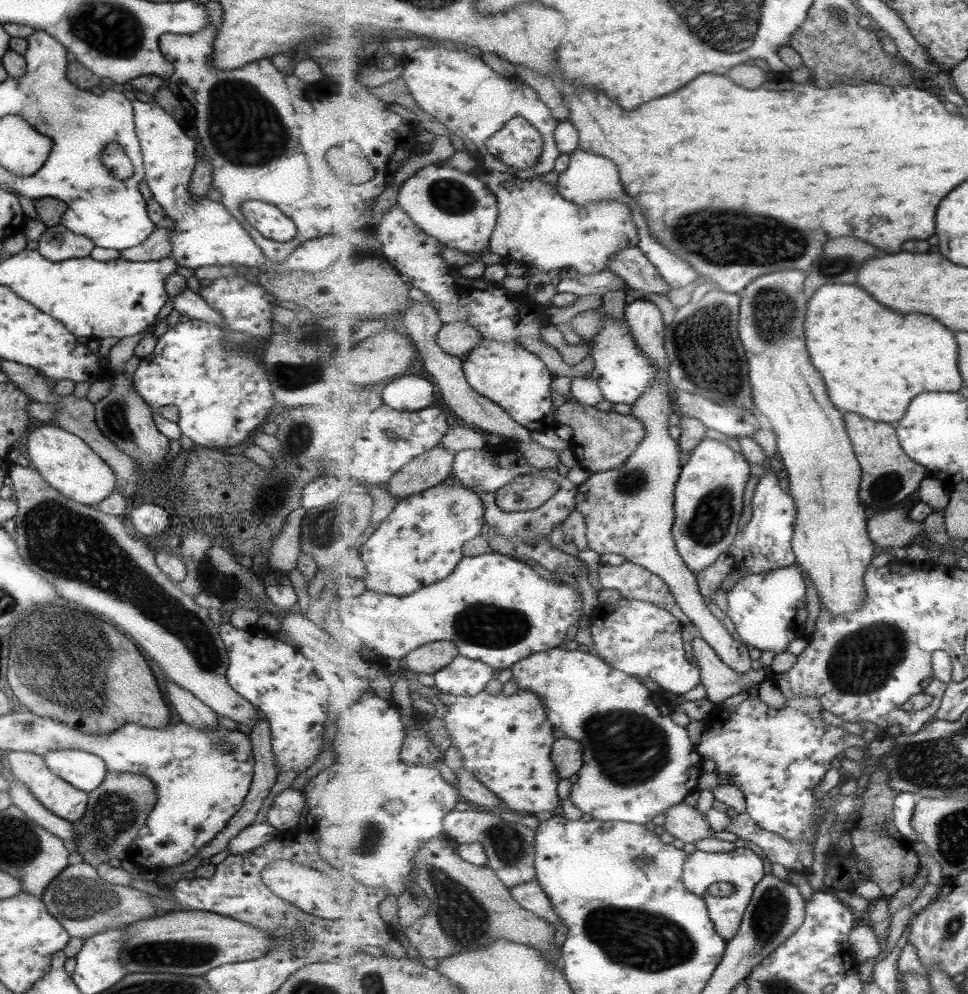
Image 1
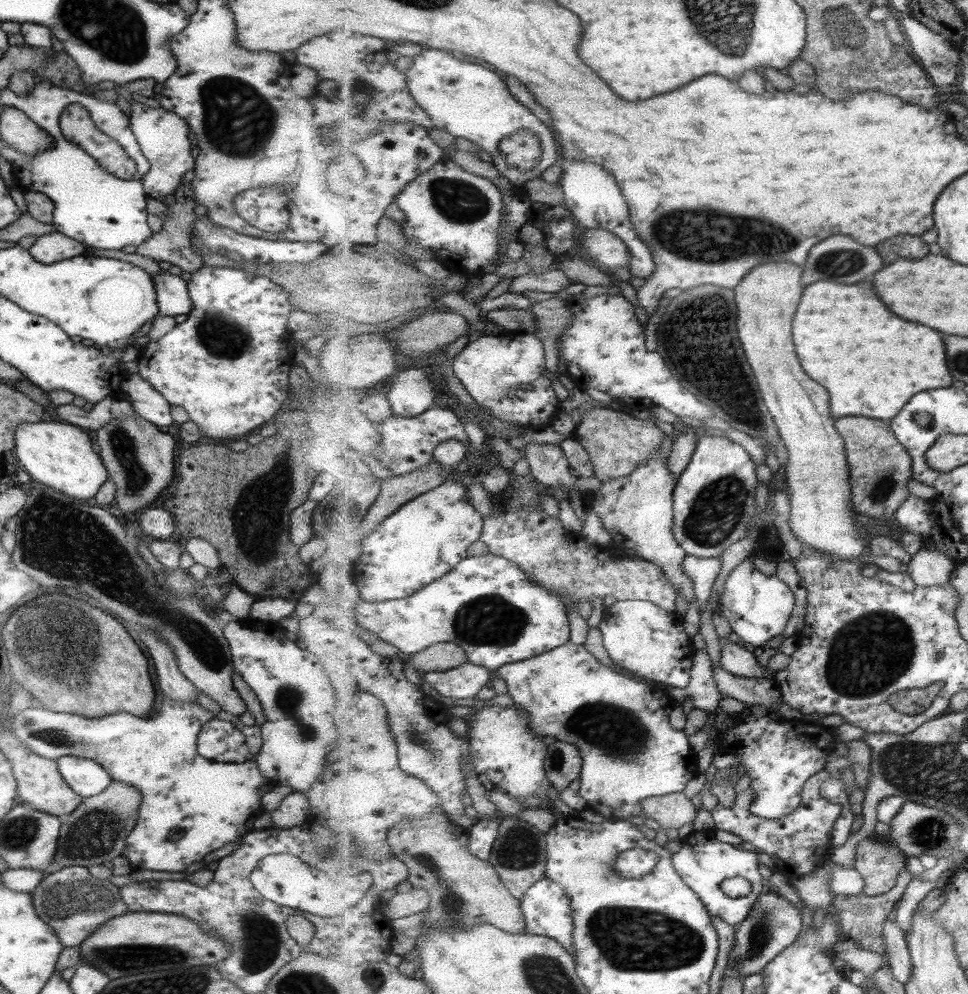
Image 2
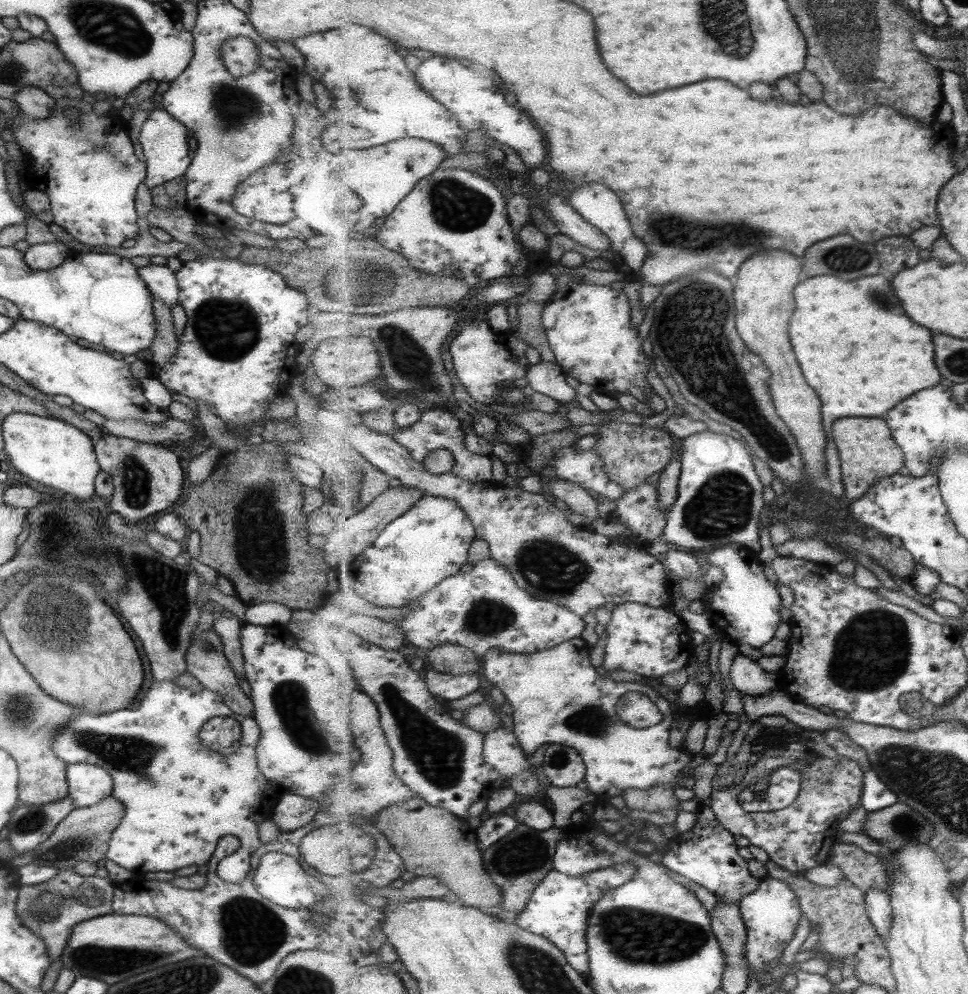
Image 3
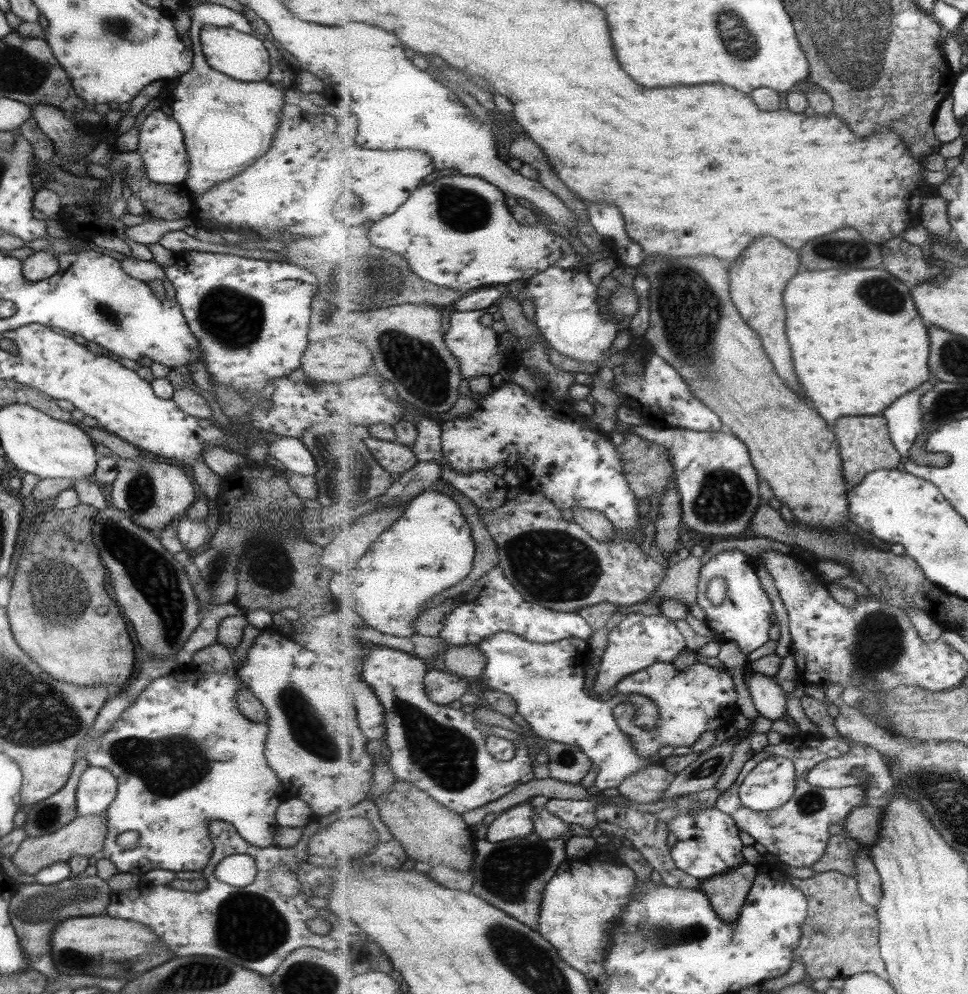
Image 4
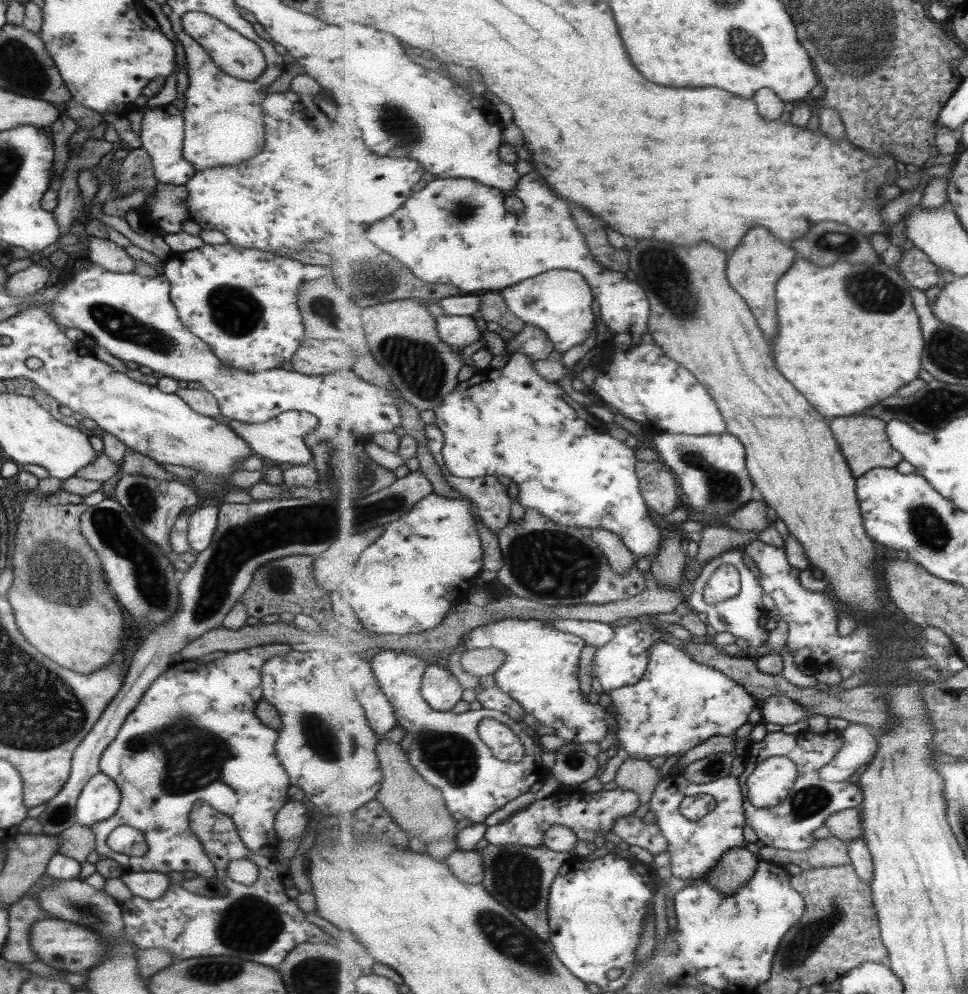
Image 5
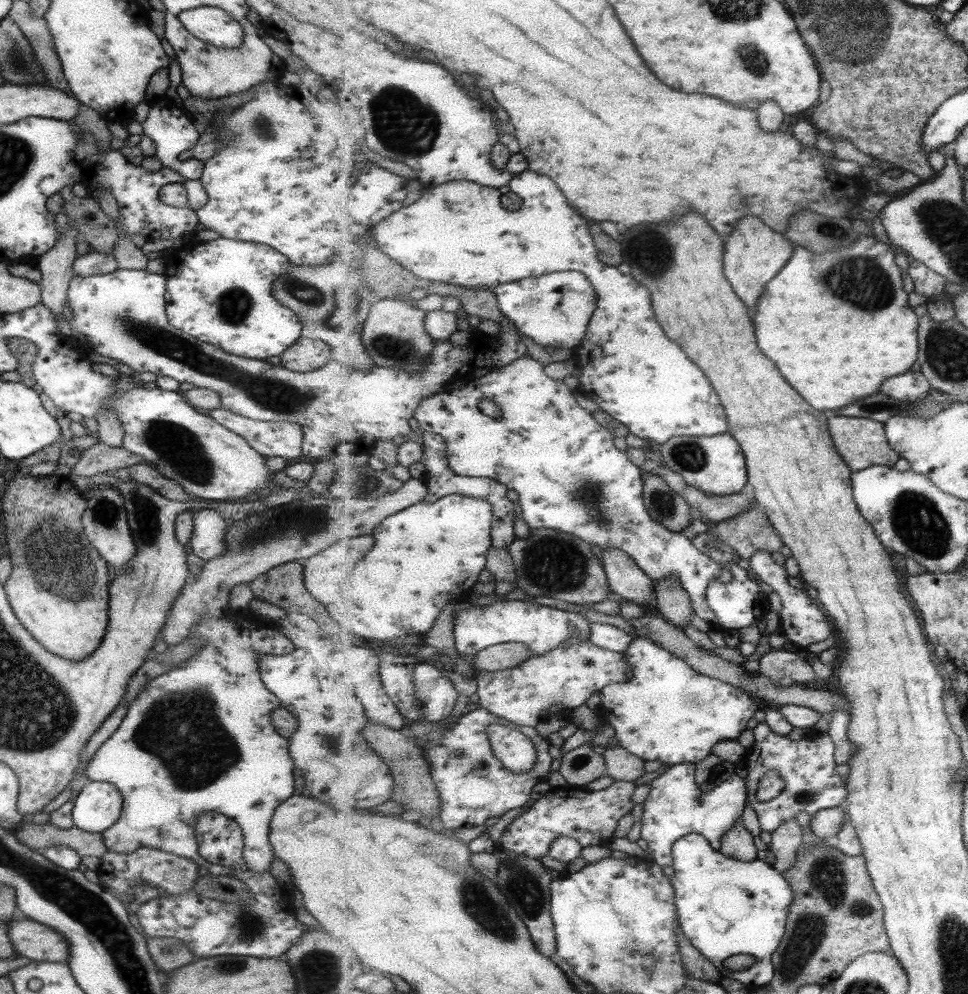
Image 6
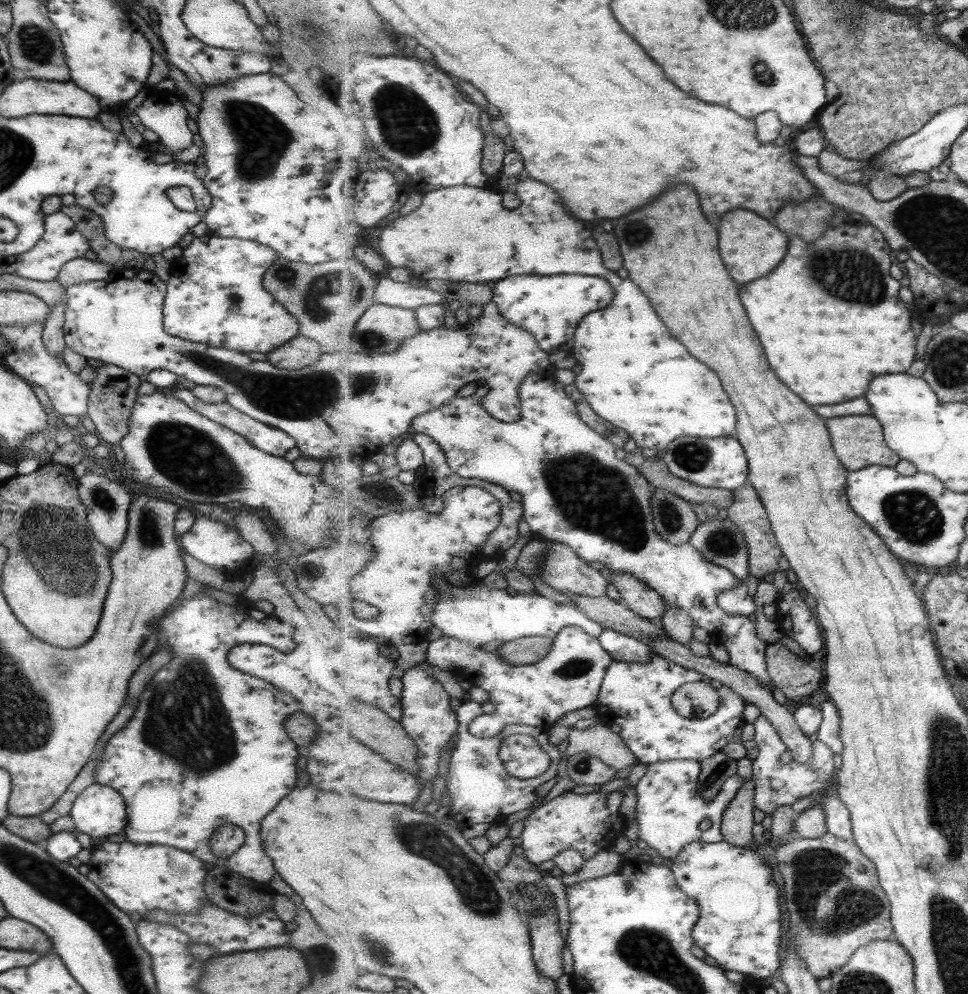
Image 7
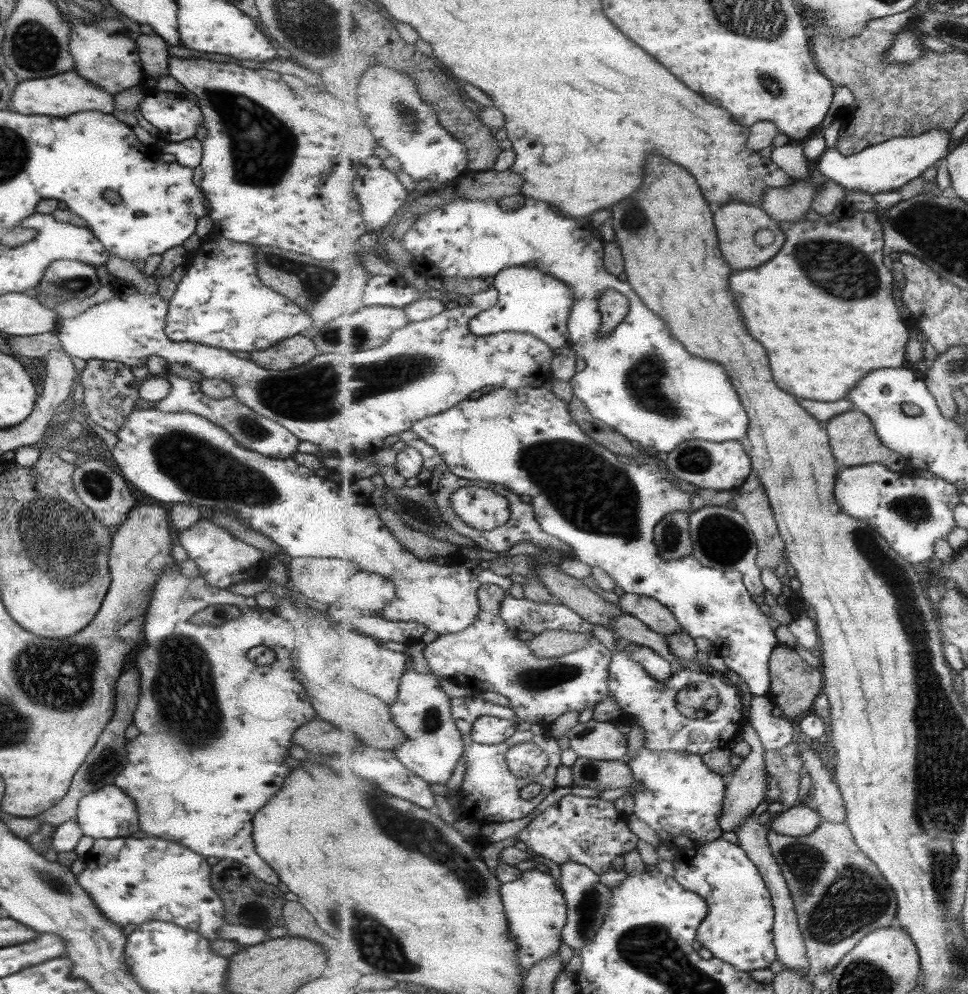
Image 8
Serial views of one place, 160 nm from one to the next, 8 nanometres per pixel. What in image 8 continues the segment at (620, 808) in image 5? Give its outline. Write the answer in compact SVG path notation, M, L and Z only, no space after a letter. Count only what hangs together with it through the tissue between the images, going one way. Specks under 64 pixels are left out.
M571 793L537 815L518 834L517 839L525 843L533 853L558 866L565 862L579 862L599 875L612 868L611 864L617 856L629 854L638 844L637 836L627 825L626 815L617 812L613 800L575 796Z

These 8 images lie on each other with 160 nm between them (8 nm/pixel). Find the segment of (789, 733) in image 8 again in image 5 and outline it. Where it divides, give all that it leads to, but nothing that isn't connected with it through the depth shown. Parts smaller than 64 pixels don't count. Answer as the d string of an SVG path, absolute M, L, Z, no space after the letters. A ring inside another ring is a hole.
M805 730L795 734L786 734L782 731L767 732L761 741L751 743L745 757L745 769L738 779L744 796L746 824L753 828L758 839L763 841L766 846L779 850L793 850L793 852L809 850L817 843L813 832L825 825L831 815L841 812L841 810L857 808L862 804L864 794L859 784L849 781L829 782L822 779L820 775L820 770L834 760L843 743L841 730L829 730L826 733ZM773 756L791 758L798 766L799 776L793 792L780 805L762 809L749 800L748 778L753 774L759 762Z

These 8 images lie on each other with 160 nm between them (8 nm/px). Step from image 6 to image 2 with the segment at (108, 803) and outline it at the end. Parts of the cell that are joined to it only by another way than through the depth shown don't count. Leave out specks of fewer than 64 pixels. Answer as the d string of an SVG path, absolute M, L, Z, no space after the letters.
M63 756L55 762L62 779L81 798L97 796L111 784L107 771L88 758Z

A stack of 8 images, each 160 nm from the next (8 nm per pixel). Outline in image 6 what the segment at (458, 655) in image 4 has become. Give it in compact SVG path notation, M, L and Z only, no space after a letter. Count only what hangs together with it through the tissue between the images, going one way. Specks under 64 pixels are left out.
M518 642L503 643L488 647L477 653L473 659L473 668L495 672L512 669L532 657L531 650Z

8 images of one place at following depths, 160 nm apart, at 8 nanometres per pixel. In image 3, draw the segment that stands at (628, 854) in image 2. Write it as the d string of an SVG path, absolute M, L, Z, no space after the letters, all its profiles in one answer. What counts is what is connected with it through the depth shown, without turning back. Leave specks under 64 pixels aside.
M633 862L606 867L597 872L591 872L587 876L579 876L579 878L553 870L534 890L534 896L527 903L524 913L513 916L511 920L525 927L525 930L551 939L551 942L554 942L555 946L566 954L571 966L574 966L580 974L589 977L591 969L588 955L587 921L589 921L591 909L595 908L608 890L630 882L635 878L635 874L639 874L639 869L633 865Z

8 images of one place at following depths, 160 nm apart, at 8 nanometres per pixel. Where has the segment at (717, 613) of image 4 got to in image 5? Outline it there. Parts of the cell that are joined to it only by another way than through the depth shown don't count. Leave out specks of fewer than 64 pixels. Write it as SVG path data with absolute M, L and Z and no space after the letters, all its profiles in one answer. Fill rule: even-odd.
M732 549L707 563L702 573L696 578L693 586L691 586L692 589L687 598L687 606L692 612L705 612L709 626L713 627L717 632L728 632L737 639L745 640L749 644L749 655L751 655L756 648L767 643L770 630L761 627L761 618L767 615L767 608L763 604L763 594L765 594L763 585L760 579L757 579L757 576L743 564L744 554L743 549ZM723 564L731 564L739 569L740 577L742 578L742 589L739 594L736 594L733 598L728 598L726 601L715 604L708 603L705 594L706 586L710 582L710 578L714 576L718 568Z

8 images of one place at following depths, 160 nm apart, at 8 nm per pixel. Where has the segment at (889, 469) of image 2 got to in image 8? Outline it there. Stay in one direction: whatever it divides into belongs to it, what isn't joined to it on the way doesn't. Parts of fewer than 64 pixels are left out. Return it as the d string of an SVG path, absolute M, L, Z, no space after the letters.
M853 409L834 416L831 421L825 422L825 428L830 435L830 445L835 458L847 467L878 462L901 473L905 472L905 468L910 465L908 458L905 458L899 452L895 452L895 450L891 450L891 447L883 445L873 422L860 410Z

